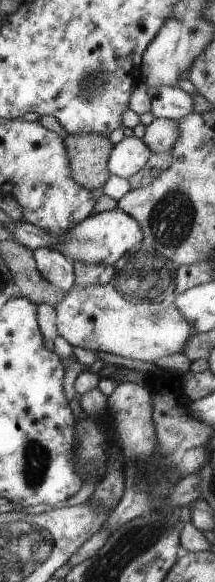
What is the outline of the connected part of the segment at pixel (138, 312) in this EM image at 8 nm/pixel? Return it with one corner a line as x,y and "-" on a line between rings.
113,283
73,287
56,310
58,330
70,345
152,364
165,355
183,353
196,334
194,325
175,305
173,296
162,302
132,302

